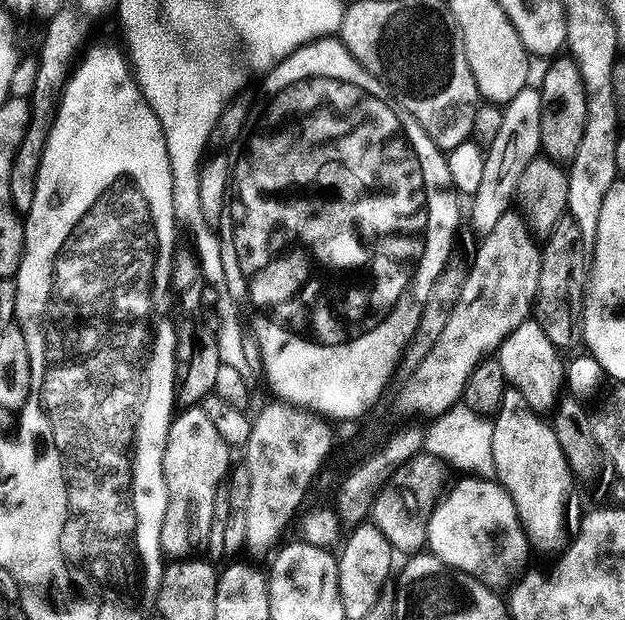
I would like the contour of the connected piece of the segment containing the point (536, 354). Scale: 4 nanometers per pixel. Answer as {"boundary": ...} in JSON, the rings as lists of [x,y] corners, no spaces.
{"boundary":[[[535,320],[522,321],[510,330],[500,342],[498,357],[502,364],[505,383],[511,389],[522,392],[530,408],[534,408],[541,416],[555,411],[566,382],[566,362],[565,359],[560,359],[561,351],[552,343],[550,336],[542,332]]]}

